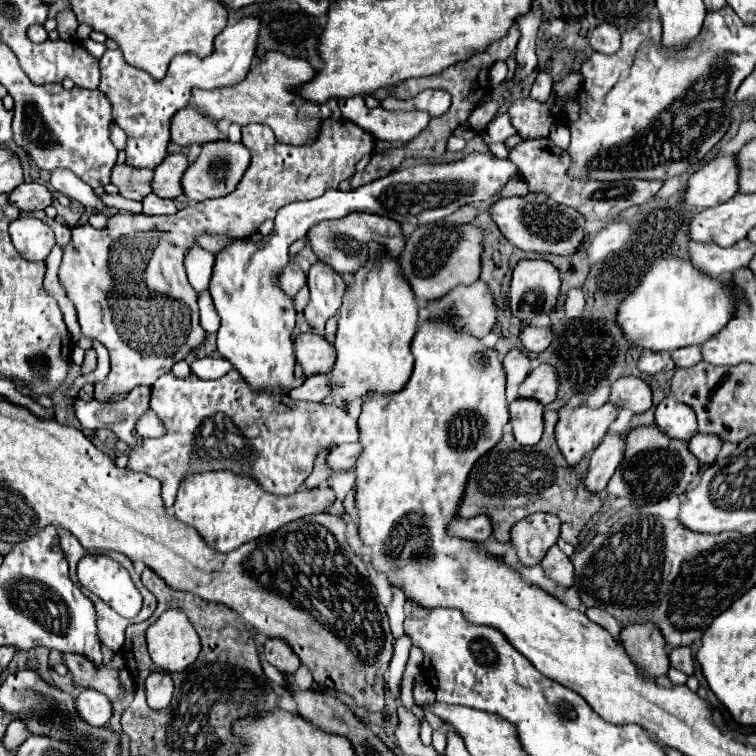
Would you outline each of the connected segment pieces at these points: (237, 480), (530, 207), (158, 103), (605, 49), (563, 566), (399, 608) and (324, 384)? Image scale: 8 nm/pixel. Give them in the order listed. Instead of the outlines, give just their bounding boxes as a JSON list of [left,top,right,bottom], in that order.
[[173,472,335,552],[491,192,585,256],[99,16,259,168],[591,24,621,54],[541,544,575,586],[387,586,405,639],[289,376,331,402]]

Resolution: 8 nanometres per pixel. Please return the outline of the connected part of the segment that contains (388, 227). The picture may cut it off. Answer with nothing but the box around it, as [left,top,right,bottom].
[307,212,405,274]

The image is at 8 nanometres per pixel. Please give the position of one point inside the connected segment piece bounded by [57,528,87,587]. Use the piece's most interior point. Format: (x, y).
(73, 550)

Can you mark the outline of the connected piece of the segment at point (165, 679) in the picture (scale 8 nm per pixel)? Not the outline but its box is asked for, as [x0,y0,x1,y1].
[145,672,173,710]

